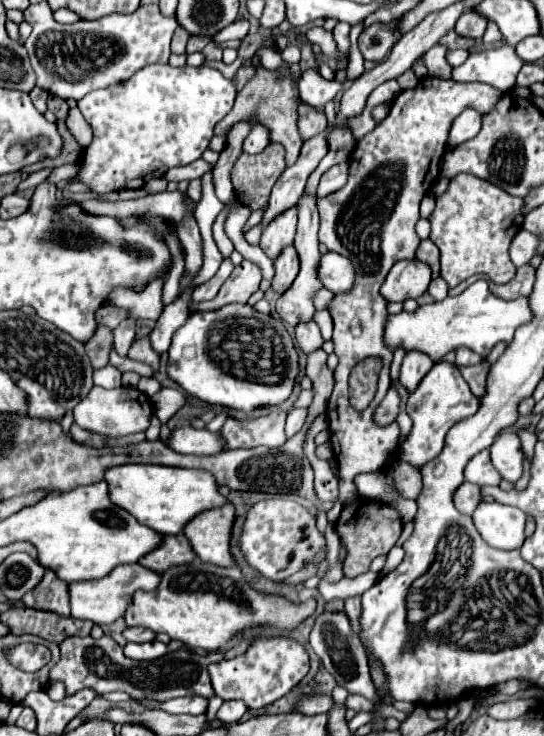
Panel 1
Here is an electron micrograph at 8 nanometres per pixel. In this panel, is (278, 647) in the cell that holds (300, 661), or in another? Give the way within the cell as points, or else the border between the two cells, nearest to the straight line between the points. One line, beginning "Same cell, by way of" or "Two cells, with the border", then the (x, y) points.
Same cell, by way of (289, 656)

